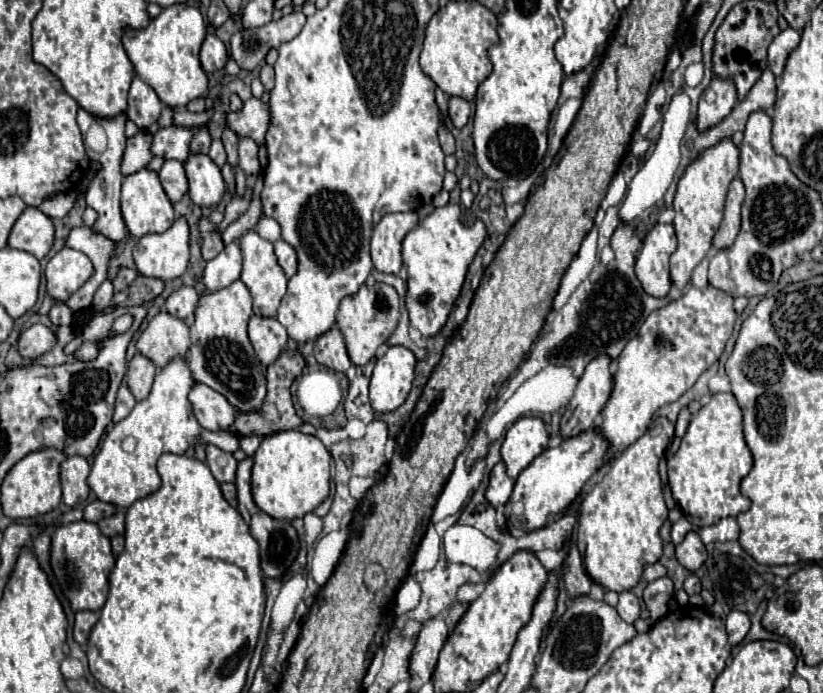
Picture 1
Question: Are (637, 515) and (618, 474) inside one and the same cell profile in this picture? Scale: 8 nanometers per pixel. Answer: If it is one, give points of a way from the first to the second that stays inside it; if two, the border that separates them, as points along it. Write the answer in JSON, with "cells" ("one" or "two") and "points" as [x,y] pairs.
{"cells":"one","points":[[629,507]]}

